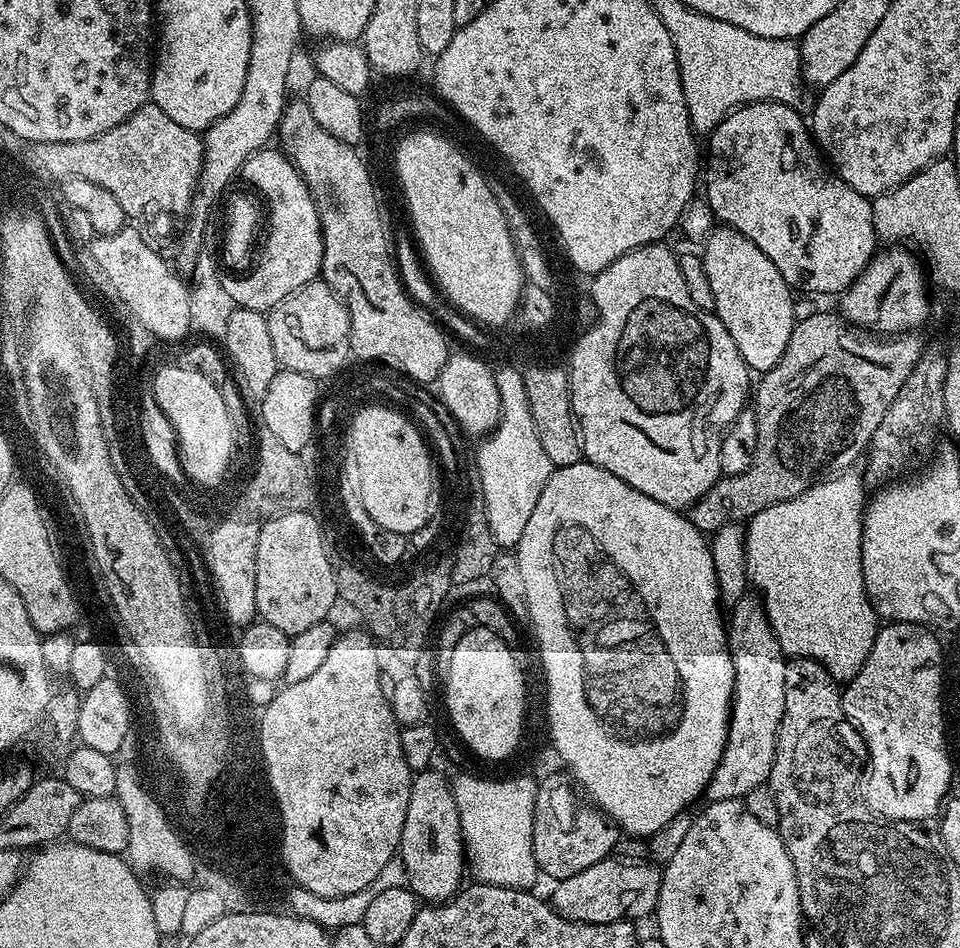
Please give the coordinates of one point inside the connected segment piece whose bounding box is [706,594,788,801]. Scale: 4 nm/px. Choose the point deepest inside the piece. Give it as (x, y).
(759, 696)

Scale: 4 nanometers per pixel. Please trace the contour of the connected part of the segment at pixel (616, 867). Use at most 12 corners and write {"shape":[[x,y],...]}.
{"shape":[[609,858],[559,881],[550,903],[579,924],[640,922],[661,869]]}

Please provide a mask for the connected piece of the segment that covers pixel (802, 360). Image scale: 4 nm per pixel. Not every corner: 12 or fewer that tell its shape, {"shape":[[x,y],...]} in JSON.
{"shape":[[832,312],[754,388],[758,446],[686,515],[715,534],[849,471],[918,362]]}

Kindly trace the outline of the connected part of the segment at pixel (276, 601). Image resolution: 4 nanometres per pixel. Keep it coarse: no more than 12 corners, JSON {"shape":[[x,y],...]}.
{"shape":[[321,521],[260,524],[259,619],[289,636],[338,604]]}

